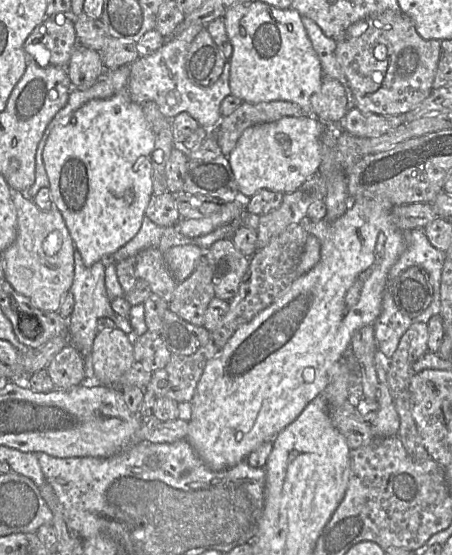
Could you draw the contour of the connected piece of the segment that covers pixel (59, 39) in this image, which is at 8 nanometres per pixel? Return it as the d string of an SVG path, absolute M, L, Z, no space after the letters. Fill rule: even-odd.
M45 18L42 24L39 24L38 34L42 31L45 32L42 45L50 51L50 65L67 67L77 46L73 19Z

